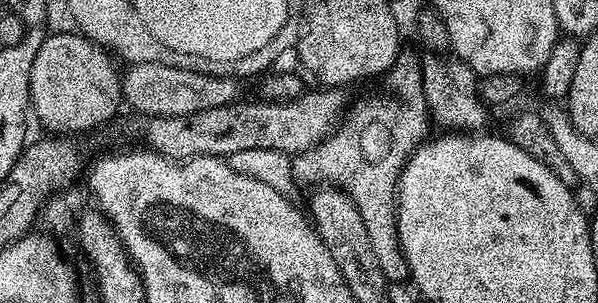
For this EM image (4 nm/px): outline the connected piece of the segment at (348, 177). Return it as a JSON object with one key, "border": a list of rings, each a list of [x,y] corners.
{"border":[[[400,53],[396,63],[385,75],[387,86],[393,93],[388,98],[363,98],[360,102],[352,101],[341,125],[335,133],[330,134],[323,142],[318,142],[313,148],[302,150],[291,159],[292,176],[296,183],[330,184],[344,190],[357,204],[357,212],[361,212],[361,220],[365,220],[365,229],[369,232],[369,240],[373,244],[373,252],[377,255],[377,264],[381,264],[381,272],[385,272],[388,280],[408,277],[407,261],[399,243],[397,232],[397,191],[399,177],[403,166],[411,154],[429,137],[427,122],[429,111],[427,101],[423,99],[423,67],[411,54]]]}

